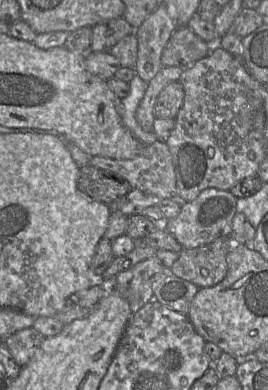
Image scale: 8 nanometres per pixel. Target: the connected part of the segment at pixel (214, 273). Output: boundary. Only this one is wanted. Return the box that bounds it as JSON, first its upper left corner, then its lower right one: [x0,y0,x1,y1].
[171,236,232,288]

